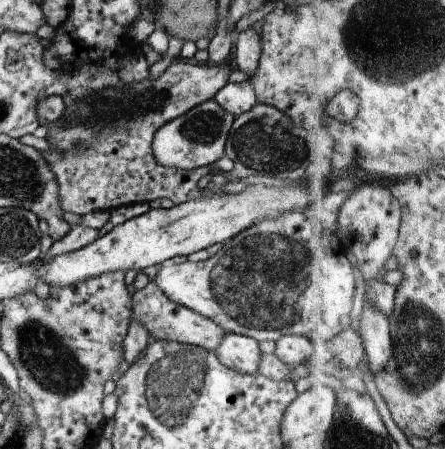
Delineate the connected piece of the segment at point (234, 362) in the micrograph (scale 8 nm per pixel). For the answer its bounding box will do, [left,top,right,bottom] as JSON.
[214,332,262,373]

